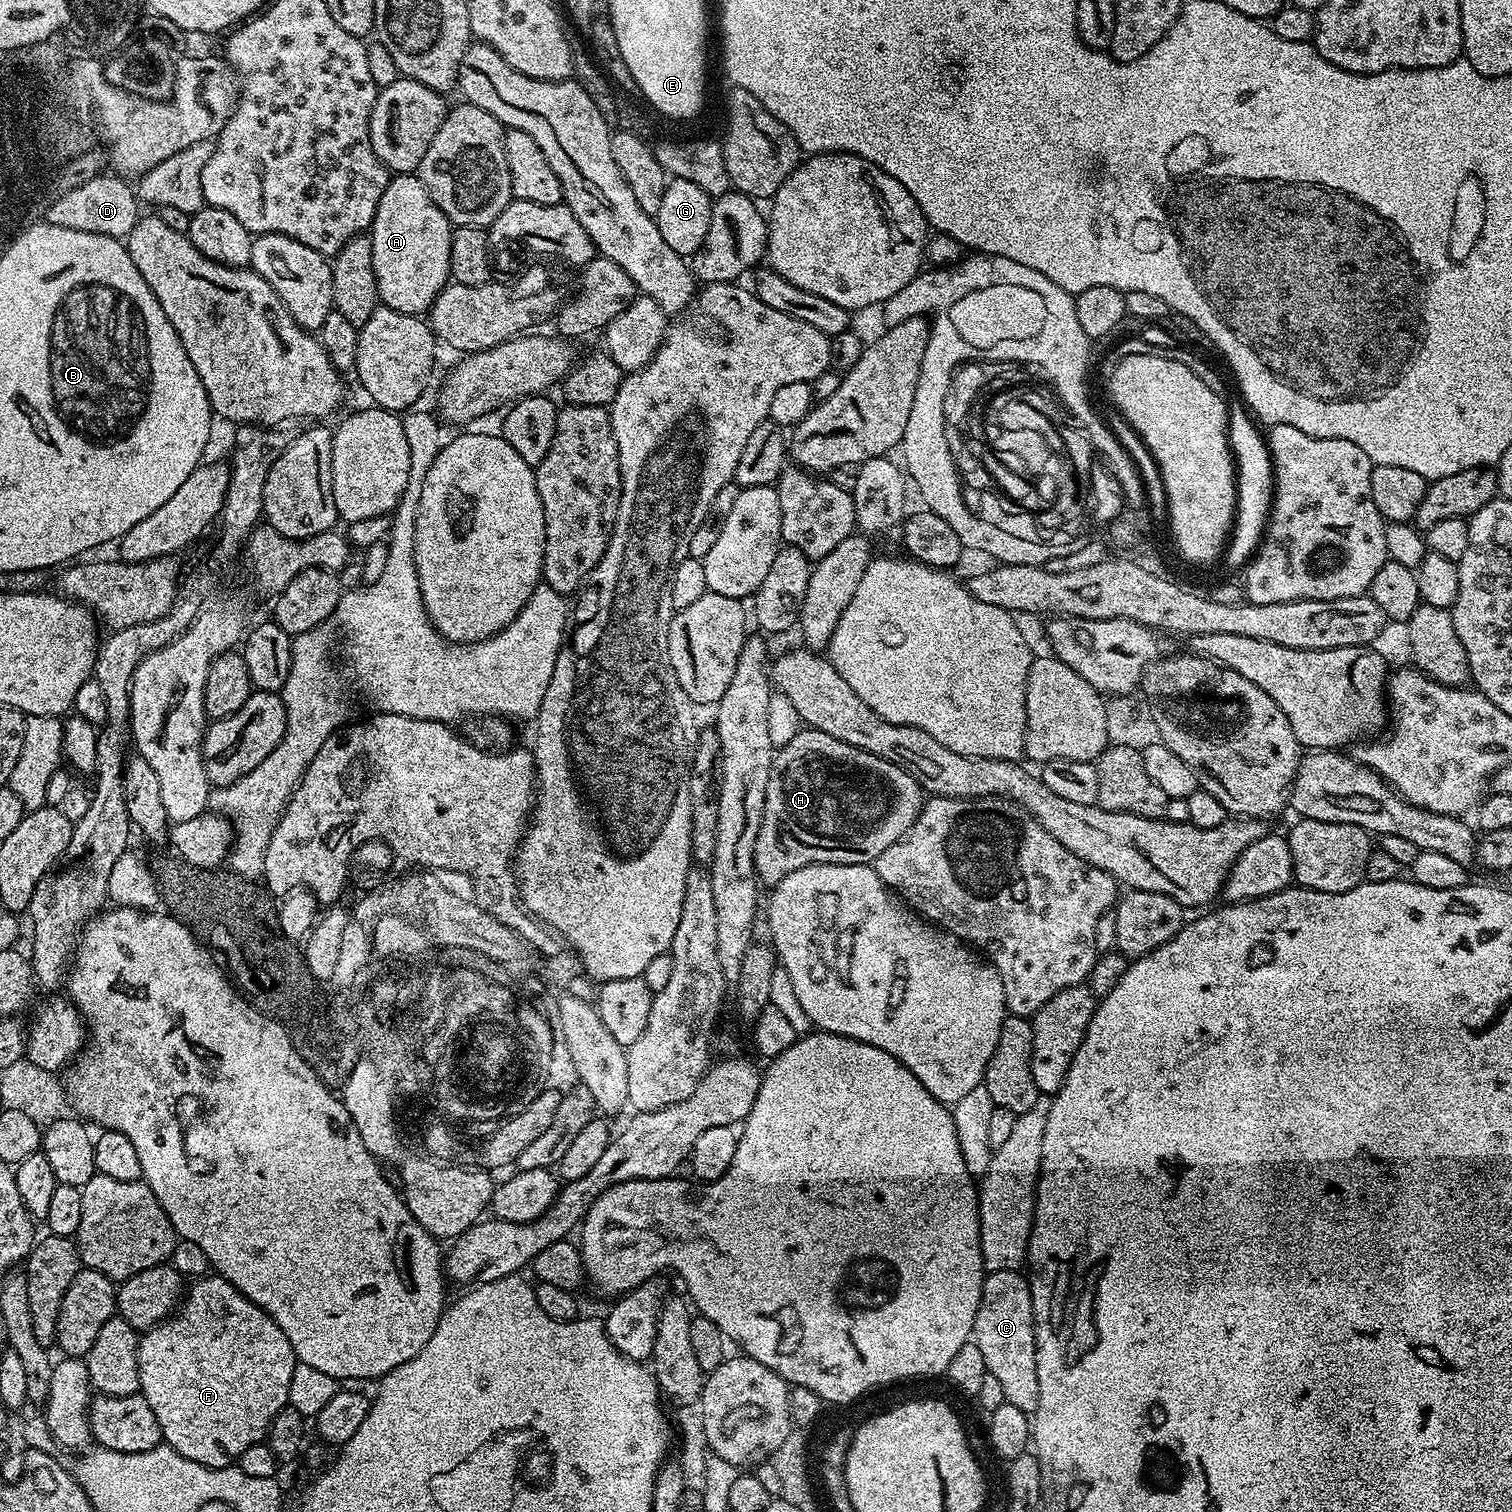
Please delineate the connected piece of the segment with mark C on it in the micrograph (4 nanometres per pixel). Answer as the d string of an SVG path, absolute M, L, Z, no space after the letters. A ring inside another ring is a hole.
M1002 1270L985 1275L982 1298L978 1302L978 1314L974 1318L972 1327L972 1340L978 1346L978 1350L982 1350L986 1370L994 1374L994 1378L998 1378L1002 1391L1006 1393L1004 1402L1010 1406L1018 1406L1018 1410L1029 1414L1036 1412L1038 1410L1038 1358L1034 1338L1034 1310L1027 1275L1016 1270Z

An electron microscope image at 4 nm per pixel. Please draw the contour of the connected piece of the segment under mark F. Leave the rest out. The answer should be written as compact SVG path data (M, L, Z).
M208 1274L205 1280L200 1280L196 1285L187 1289L186 1295L181 1299L177 1309L168 1319L160 1324L156 1324L147 1329L139 1337L138 1346L138 1382L140 1383L139 1395L150 1402L150 1410L154 1410L154 1418L158 1418L158 1426L163 1443L169 1448L173 1448L178 1454L182 1454L184 1460L193 1460L202 1466L220 1468L228 1465L235 1465L237 1458L250 1446L261 1443L268 1435L270 1422L274 1422L274 1414L282 1410L288 1404L288 1391L290 1390L290 1380L294 1376L294 1370L297 1366L296 1355L290 1346L290 1338L278 1330L278 1322L270 1318L246 1294L239 1292L234 1285L226 1282L226 1278L215 1274Z

